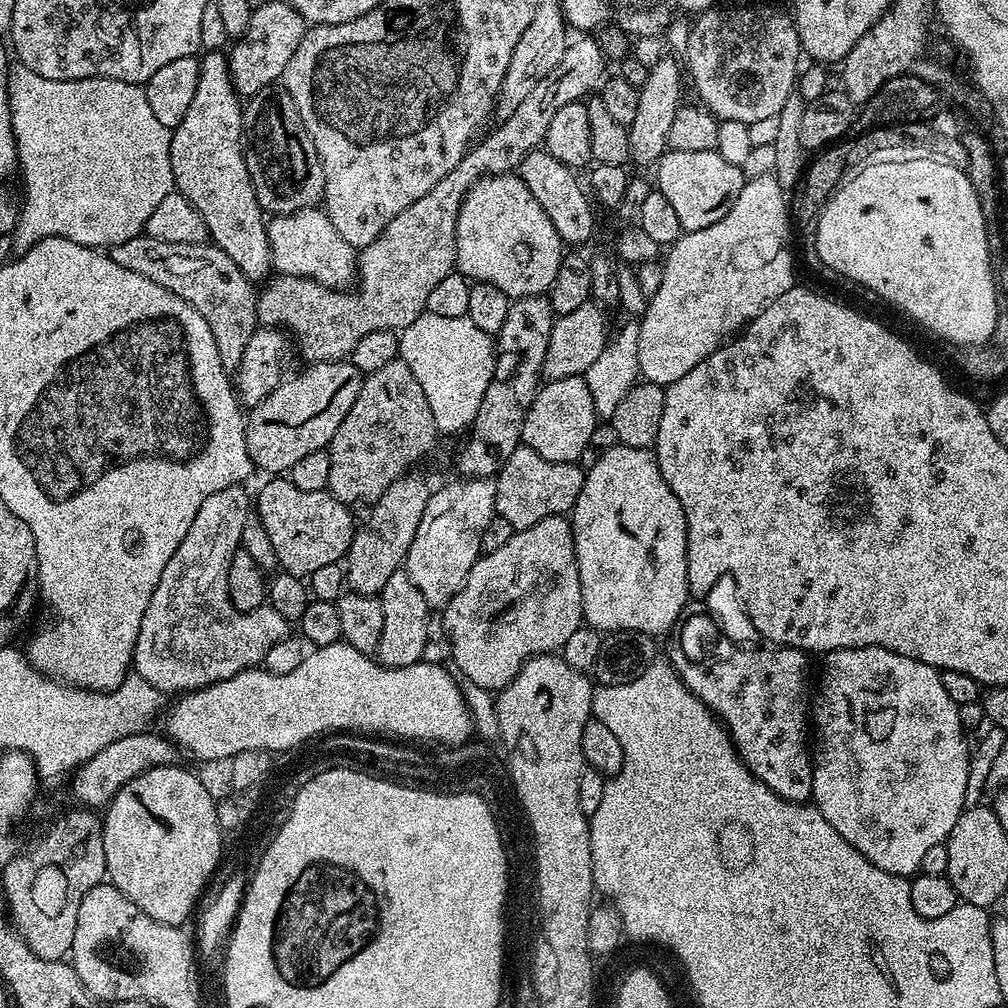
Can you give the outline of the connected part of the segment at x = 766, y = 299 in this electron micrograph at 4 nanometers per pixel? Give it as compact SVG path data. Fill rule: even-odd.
M773 173L745 179L742 194L738 194L738 202L734 202L734 206L730 206L730 214L726 214L726 218L718 218L718 222L714 222L714 226L706 226L702 230L694 230L693 232L684 232L680 239L667 249L668 257L666 257L666 252L662 260L662 283L659 285L658 292L648 297L646 310L638 320L640 326L638 330L638 366L641 377L647 383L667 386L678 382L678 378L682 378L682 374L690 374L690 370L694 370L694 366L698 366L698 362L710 358L710 354L714 354L714 350L718 350L725 342L733 339L737 333L747 328L751 320L758 318L758 314L762 314L762 310L766 310L766 306L770 306L770 302L774 302L774 298L782 298L782 294L786 294L786 290L794 287L795 280L792 280L796 276L795 270L792 269L794 220L790 215L790 200L788 204L788 200L784 196L787 196L786 190L779 184L778 178Z

